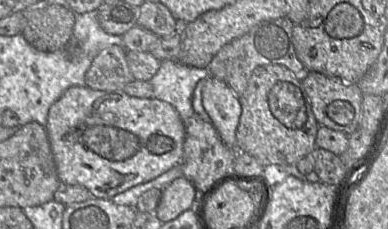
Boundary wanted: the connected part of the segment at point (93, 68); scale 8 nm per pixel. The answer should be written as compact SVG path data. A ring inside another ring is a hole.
M109 46L92 61L86 74L86 85L94 90L122 92L124 87L135 80L126 59L123 46Z

